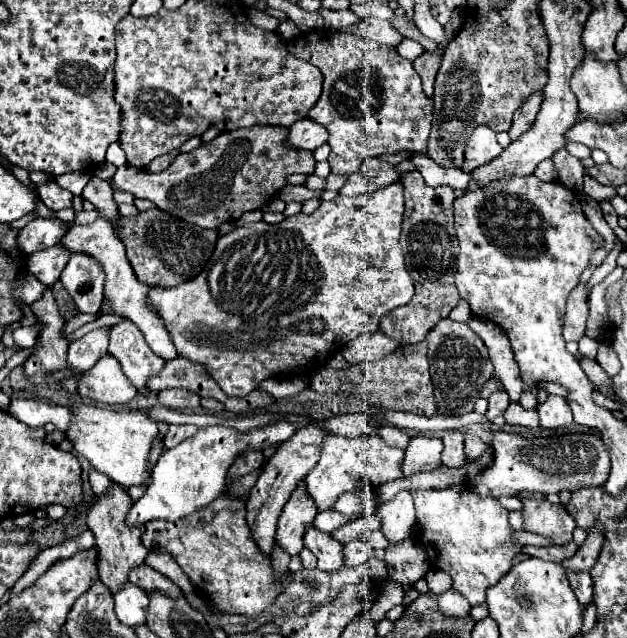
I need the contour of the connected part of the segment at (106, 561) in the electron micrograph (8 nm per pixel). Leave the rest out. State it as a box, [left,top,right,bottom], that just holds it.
[88,484,148,594]

